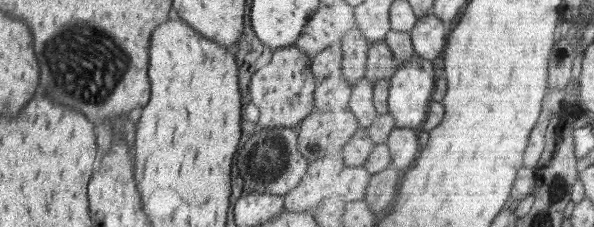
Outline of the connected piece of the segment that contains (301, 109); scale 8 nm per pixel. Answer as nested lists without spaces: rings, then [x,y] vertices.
[[[277,48],[270,63],[252,75],[250,96],[260,111],[260,127],[297,128],[315,110],[313,96],[317,84],[311,73],[311,59],[299,48]]]

